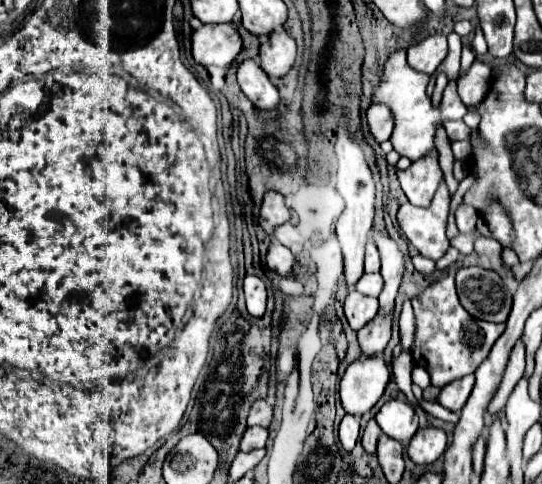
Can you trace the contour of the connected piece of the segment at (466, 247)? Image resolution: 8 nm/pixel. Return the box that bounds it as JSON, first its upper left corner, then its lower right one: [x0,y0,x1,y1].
[451,233,473,255]

